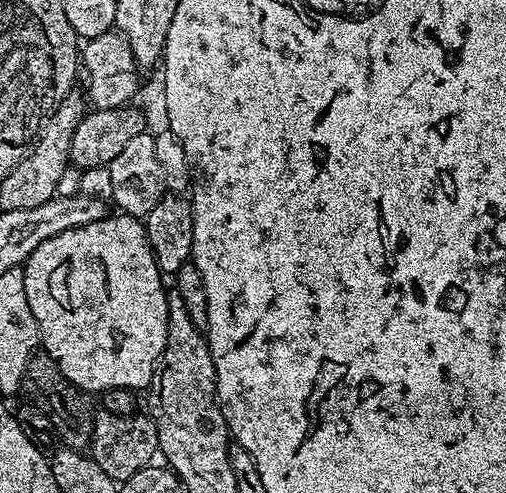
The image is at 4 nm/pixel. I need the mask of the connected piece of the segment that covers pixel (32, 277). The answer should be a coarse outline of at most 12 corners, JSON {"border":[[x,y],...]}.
{"border":[[143,219],[46,238],[22,271],[85,394],[144,390],[168,292]]}

